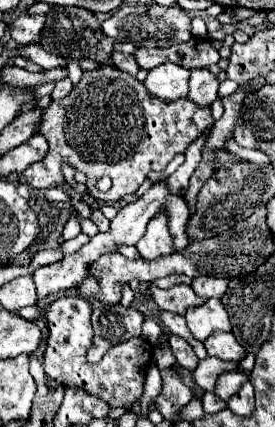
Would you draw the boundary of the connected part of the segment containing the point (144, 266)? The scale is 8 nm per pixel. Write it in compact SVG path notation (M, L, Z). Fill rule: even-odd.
M106 253L98 261L90 263L88 275L94 277L100 285L100 293L96 299L102 305L116 305L120 303L122 285L138 275L156 275L156 263L152 261L130 261L120 253Z

